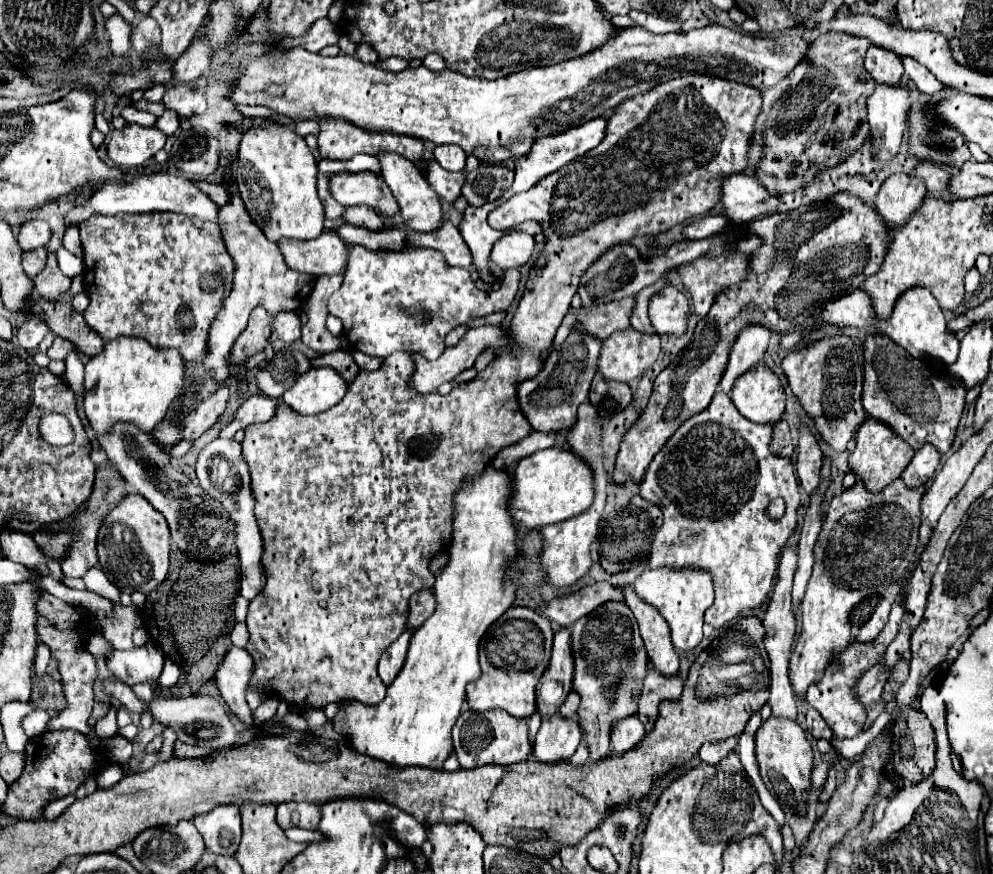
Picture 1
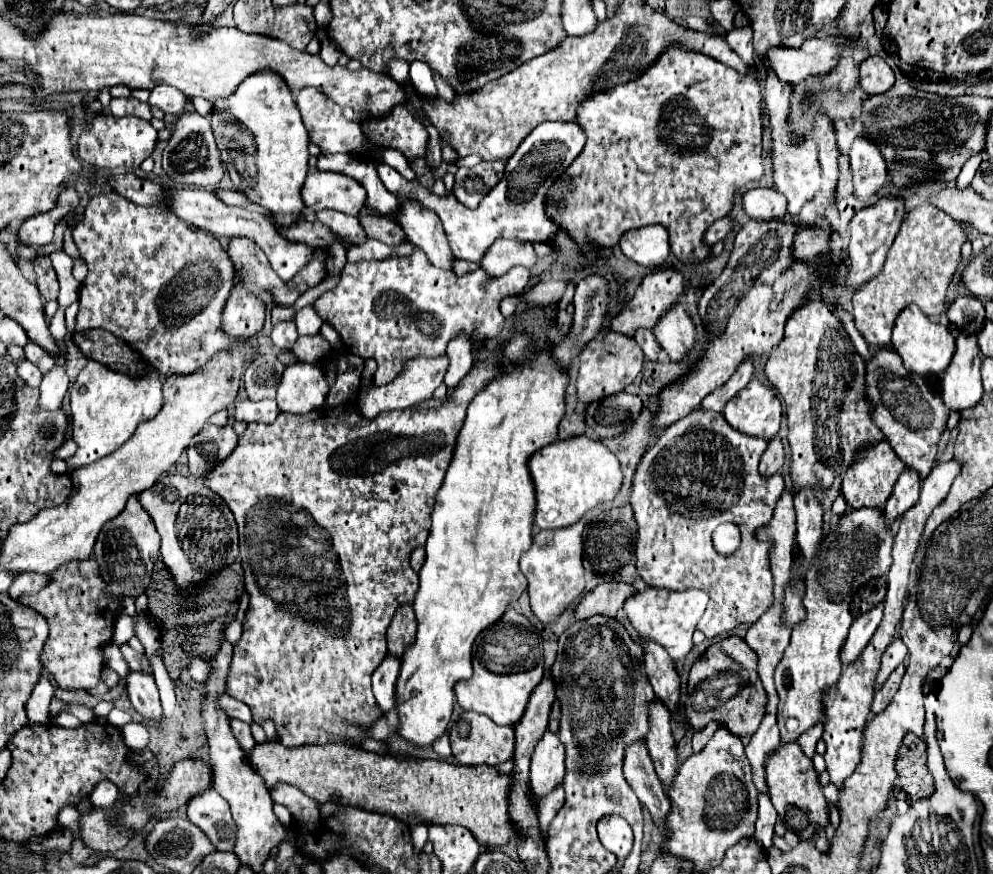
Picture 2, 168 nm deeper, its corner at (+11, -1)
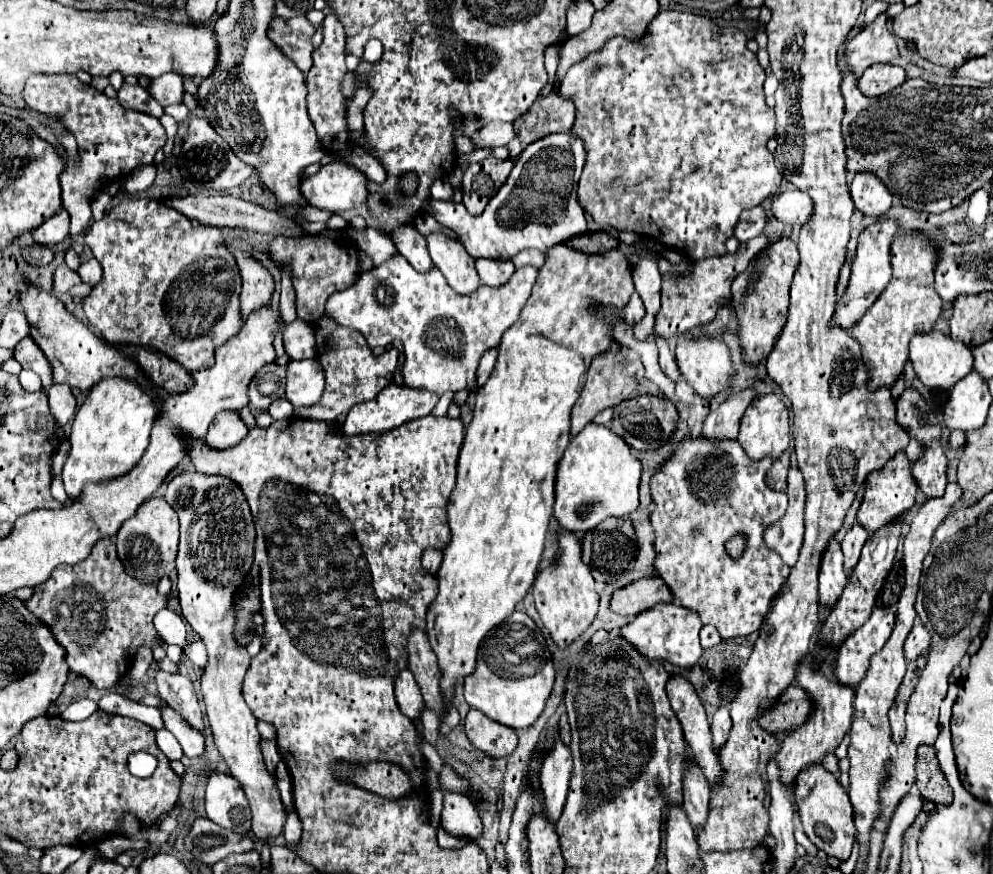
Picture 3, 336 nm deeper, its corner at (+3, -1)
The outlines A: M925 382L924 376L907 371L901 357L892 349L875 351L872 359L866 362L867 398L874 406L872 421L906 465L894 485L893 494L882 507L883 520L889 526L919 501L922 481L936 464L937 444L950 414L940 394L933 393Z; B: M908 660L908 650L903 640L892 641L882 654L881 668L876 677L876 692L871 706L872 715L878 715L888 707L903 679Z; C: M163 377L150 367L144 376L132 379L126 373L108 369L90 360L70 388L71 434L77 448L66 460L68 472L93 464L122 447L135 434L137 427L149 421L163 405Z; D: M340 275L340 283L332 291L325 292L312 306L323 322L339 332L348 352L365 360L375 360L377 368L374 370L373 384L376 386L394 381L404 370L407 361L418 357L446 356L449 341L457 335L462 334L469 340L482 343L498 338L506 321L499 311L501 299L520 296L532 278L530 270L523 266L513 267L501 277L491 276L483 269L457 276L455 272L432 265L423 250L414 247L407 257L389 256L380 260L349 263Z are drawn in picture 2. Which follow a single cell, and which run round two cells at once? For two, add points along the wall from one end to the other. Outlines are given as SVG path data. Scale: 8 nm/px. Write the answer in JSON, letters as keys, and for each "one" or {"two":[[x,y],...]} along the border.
{"A":{"two":[[906,468],[912,468],[917,473],[917,477],[921,482]]},"B":{"two":[[904,663],[900,664],[877,689]]},"C":"one","D":"one"}

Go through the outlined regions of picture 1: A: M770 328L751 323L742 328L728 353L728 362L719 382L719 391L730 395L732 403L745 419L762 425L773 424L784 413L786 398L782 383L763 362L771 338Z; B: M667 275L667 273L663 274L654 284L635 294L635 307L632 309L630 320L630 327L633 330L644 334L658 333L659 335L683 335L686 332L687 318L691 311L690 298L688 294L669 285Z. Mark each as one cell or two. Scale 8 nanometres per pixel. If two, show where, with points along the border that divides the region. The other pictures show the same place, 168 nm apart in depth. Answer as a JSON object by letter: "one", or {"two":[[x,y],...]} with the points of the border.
{"A":{"two":[[762,361],[746,370],[734,382],[729,393]]},"B":{"two":[[666,282],[648,300],[648,318],[655,332]]}}

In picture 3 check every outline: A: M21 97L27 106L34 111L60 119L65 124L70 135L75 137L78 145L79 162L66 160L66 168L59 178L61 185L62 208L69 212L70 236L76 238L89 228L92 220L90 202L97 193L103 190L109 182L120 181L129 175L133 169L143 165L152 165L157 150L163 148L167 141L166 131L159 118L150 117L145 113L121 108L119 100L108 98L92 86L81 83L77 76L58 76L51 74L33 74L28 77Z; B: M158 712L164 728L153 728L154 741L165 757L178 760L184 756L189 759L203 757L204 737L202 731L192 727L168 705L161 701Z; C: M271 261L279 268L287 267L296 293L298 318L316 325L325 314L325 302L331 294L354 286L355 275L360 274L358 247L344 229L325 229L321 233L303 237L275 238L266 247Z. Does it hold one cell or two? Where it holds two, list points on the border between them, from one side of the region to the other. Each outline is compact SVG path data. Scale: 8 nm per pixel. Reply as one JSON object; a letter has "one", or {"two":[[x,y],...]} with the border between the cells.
{"A":"one","B":{"two":[[163,728],[166,728],[176,738],[184,753]]},"C":"one"}

